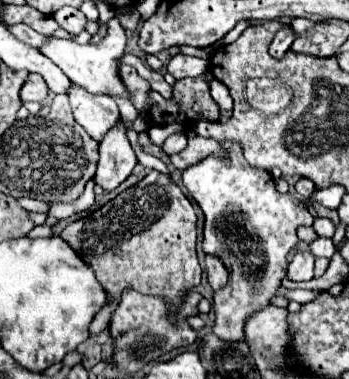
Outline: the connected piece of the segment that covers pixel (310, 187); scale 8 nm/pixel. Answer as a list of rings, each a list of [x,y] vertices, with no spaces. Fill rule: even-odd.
[[[300,178],[300,180],[296,182],[296,192],[298,192],[298,196],[304,198],[304,200],[308,200],[314,190],[316,190],[316,184],[314,184],[312,180],[308,180],[308,178]]]

